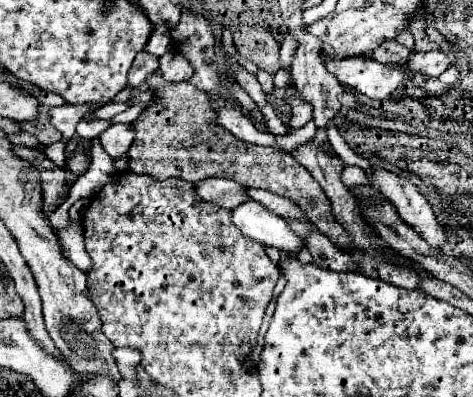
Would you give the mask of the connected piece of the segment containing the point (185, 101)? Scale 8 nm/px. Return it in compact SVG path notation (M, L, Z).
M152 73L146 79L148 87L154 87L156 103L148 107L134 123L132 129L136 133L136 139L128 151L128 165L138 175L150 175L154 179L168 179L178 177L184 181L202 181L208 177L226 177L242 187L260 187L270 193L280 195L292 195L292 199L304 209L306 217L332 241L346 241L348 253L360 259L360 273L366 277L382 279L386 283L404 287L404 289L416 289L418 287L418 275L412 269L394 267L384 261L378 261L372 255L360 253L352 237L346 233L346 229L332 217L330 211L330 199L322 191L322 187L314 181L314 177L292 159L282 149L276 147L260 147L252 143L244 143L236 139L230 131L220 127L216 123L216 113L206 97L204 91L196 89L192 83L166 83L158 73Z

